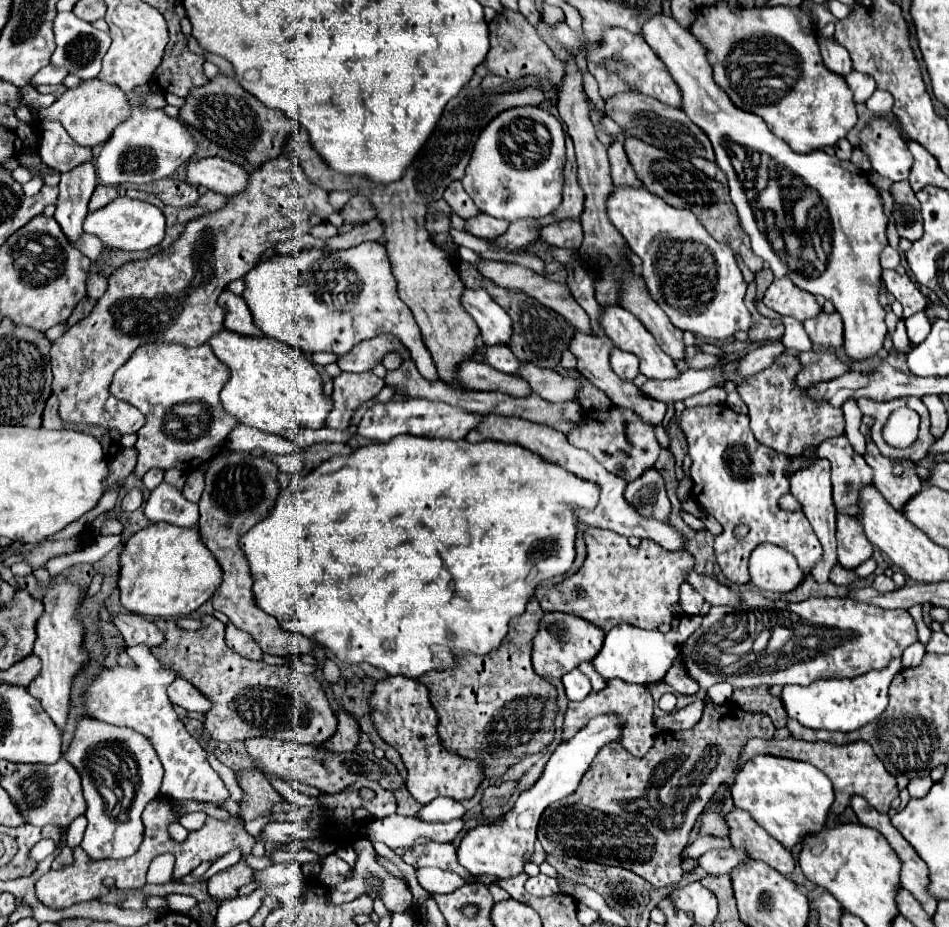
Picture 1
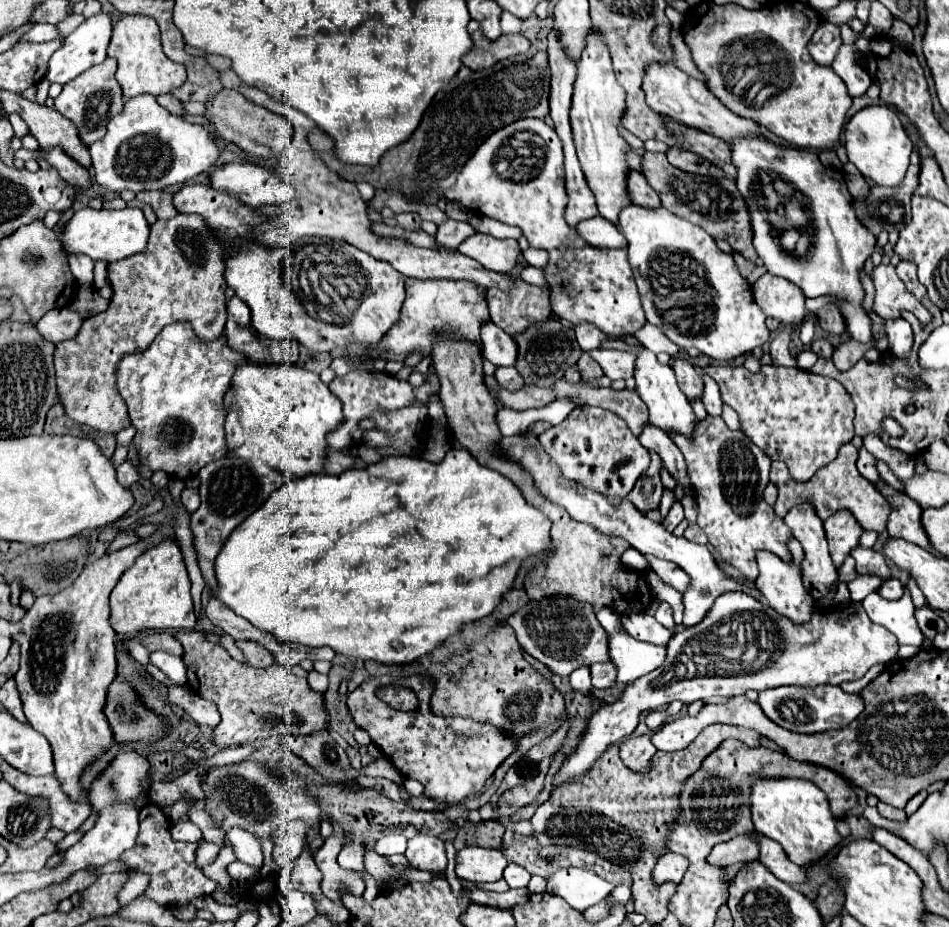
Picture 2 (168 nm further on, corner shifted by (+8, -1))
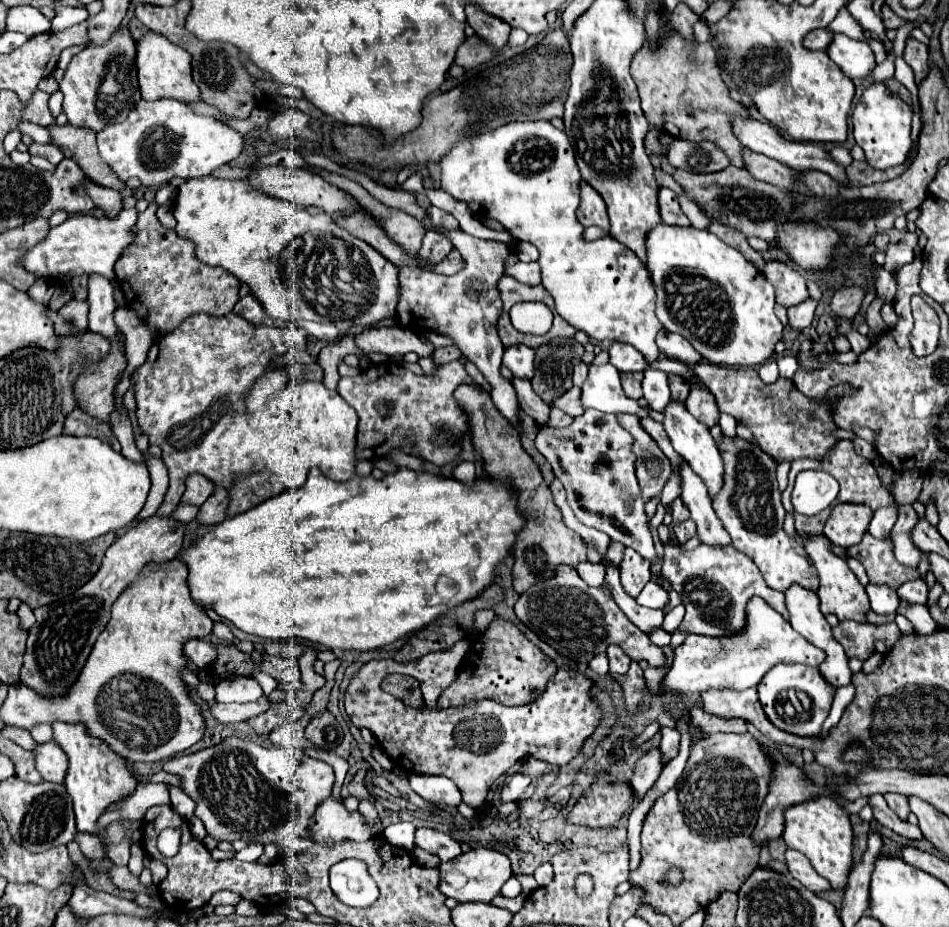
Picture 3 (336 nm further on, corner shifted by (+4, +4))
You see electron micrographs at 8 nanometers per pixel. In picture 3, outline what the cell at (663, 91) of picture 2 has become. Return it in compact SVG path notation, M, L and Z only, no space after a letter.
M731 116L731 126L733 126L733 134L739 138L739 142L743 146L749 146L753 152L765 154L765 156L769 156L769 158L773 158L773 160L777 160L781 164L787 164L789 168L795 168L795 170L819 170L819 172L825 172L831 178L847 184L845 168L839 166L837 162L833 162L833 158L829 156L829 152L825 152L823 148L819 148L819 146L815 146L811 142L787 140L771 124L755 120L755 118L749 118L749 116Z

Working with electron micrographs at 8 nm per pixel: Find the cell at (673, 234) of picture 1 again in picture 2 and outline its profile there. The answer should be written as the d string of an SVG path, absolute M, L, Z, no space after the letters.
M637 205L621 211L619 231L627 237L629 263L635 273L645 317L651 325L661 327L675 345L683 349L697 347L703 355L729 363L769 341L771 333L765 325L765 313L755 303L749 281L741 277L733 255L723 253L707 231L685 219L679 219L667 209L649 211Z

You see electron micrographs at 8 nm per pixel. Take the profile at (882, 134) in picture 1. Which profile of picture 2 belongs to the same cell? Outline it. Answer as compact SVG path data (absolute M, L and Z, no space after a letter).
M869 105L857 111L849 123L845 125L845 149L849 161L861 171L863 177L873 179L877 185L897 187L907 173L909 155L913 151L913 143L907 137L899 115L889 105Z

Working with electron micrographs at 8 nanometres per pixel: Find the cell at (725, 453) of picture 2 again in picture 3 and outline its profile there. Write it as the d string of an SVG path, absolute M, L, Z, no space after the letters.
M723 434L719 452L725 464L725 484L721 486L721 494L711 498L711 502L717 518L731 536L731 544L757 564L765 576L765 582L773 590L785 592L795 582L809 590L817 590L819 578L811 560L807 558L803 544L783 532L785 510L775 480L777 462L755 442L749 442L741 436L729 438Z

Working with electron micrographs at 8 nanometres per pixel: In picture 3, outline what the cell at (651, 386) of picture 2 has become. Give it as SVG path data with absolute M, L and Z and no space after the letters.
M669 400L669 404L665 406L663 426L665 426L665 432L667 432L675 452L703 478L703 482L709 488L709 494L711 496L717 494L723 484L723 460L721 460L721 454L717 450L717 444L715 444L709 428L701 426L701 422L697 422L697 418L693 418L689 414L689 410L685 410L685 404L675 402L675 400Z

